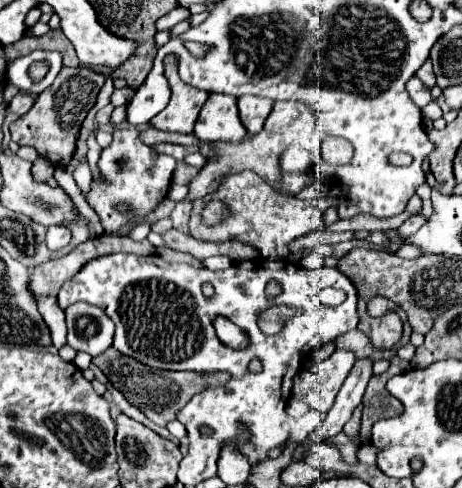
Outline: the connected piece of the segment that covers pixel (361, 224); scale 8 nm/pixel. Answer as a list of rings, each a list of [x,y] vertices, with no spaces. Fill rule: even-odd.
[[[404,211],[403,213],[387,219],[380,219],[373,217],[372,215],[361,213],[357,217],[351,219],[340,219],[336,223],[326,226],[328,232],[340,232],[340,231],[386,231],[392,229],[398,229],[404,221],[416,215],[416,213],[410,213]]]

